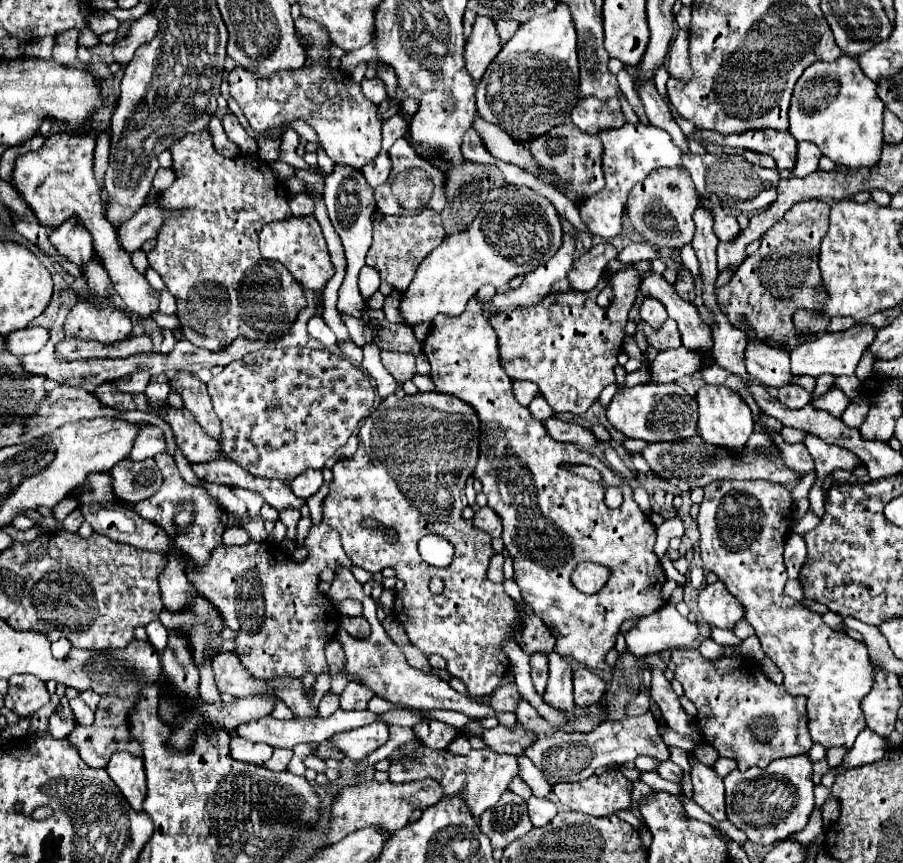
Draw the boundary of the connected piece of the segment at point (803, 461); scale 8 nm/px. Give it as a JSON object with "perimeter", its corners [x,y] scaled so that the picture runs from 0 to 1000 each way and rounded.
{"perimeter":[[[854,503],[854,508],[856,508],[856,512],[863,517],[865,528],[867,528],[867,533],[872,533],[869,538],[872,538],[874,542],[878,542],[878,545],[883,542],[887,549],[900,545],[898,526],[894,524],[894,519],[891,519],[889,514],[869,514],[863,503]]]}

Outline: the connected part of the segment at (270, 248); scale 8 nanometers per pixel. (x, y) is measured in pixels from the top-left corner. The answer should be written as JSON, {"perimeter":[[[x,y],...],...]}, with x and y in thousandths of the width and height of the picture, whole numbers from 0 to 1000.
{"perimeter":[[[342,248],[342,250],[322,250],[318,255],[300,257],[296,264],[289,267],[287,285],[289,285],[289,297],[293,301],[311,304],[336,334],[340,334],[353,343],[351,366],[358,366],[360,357],[358,357],[355,338],[362,331],[362,327],[367,324],[367,320],[371,317],[371,308],[367,304],[367,297],[364,297],[364,290],[362,290],[362,283],[360,283],[351,253],[347,248]]]}

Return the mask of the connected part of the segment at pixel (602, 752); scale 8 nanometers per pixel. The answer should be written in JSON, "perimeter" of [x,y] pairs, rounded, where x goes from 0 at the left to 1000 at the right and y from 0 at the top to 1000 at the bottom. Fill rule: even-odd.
{"perimeter":[[[581,811],[575,813],[570,827],[575,839],[592,848],[595,860],[581,869],[581,876],[601,895],[601,899],[606,902],[610,911],[619,906],[641,906],[650,899],[657,899],[659,890],[663,888],[672,888],[679,883],[683,885],[701,883],[705,876],[721,876],[721,878],[728,878],[730,883],[741,881],[741,869],[728,851],[728,834],[723,832],[721,825],[712,830],[703,830],[703,832],[692,830],[688,834],[670,834],[657,848],[650,848],[650,851],[615,846]]]}

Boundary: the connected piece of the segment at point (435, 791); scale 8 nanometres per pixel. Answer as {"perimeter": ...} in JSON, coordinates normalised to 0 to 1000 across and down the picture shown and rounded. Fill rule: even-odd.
{"perimeter":[[[413,904],[413,906],[384,911],[375,918],[375,922],[369,929],[367,952],[364,952],[367,955],[364,976],[375,976],[384,966],[404,957],[415,957],[415,955],[431,964],[437,964],[453,952],[453,946],[457,939],[471,939],[484,932],[488,925],[491,925],[491,913],[486,913],[482,904],[460,904],[451,908],[437,908],[433,904],[420,908]]]}

